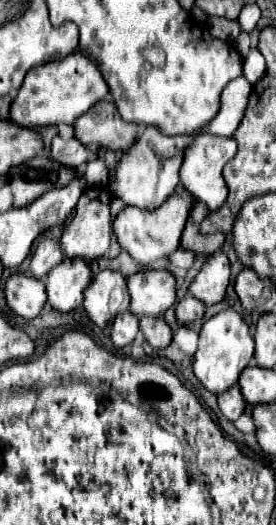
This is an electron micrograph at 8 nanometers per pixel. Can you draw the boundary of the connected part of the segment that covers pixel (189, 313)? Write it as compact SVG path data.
M185 295L177 309L175 309L175 315L177 315L177 321L183 323L183 325L195 325L203 319L203 313L205 313L205 305L203 301L199 301L197 297L191 297L191 295Z

